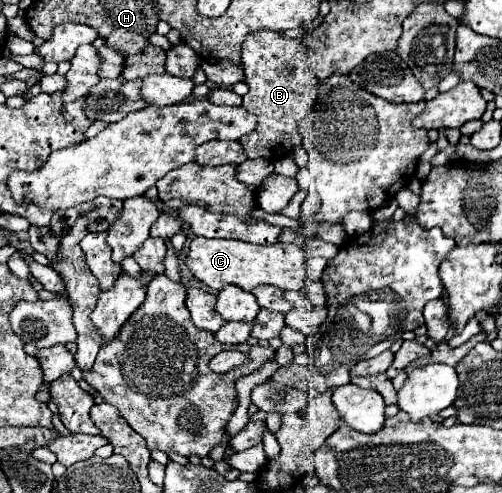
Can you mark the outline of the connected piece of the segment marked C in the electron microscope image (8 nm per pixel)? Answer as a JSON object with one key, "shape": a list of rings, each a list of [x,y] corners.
{"shape":[[[194,237],[190,243],[186,265],[194,273],[196,279],[206,283],[210,289],[220,291],[226,283],[234,283],[246,291],[252,291],[258,285],[274,285],[282,291],[300,291],[306,285],[306,265],[308,253],[290,243],[274,243],[274,245],[254,245],[238,239],[206,239]]]}

